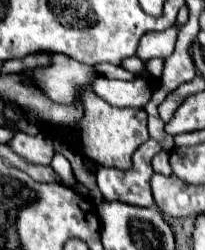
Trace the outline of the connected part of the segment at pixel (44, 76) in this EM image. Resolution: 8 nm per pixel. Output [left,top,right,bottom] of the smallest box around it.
[26,55,96,103]

